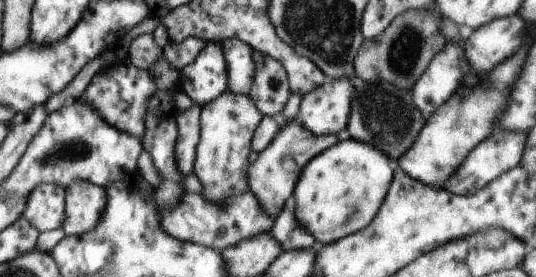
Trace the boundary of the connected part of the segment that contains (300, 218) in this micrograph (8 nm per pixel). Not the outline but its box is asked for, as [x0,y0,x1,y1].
[293,136,394,245]

